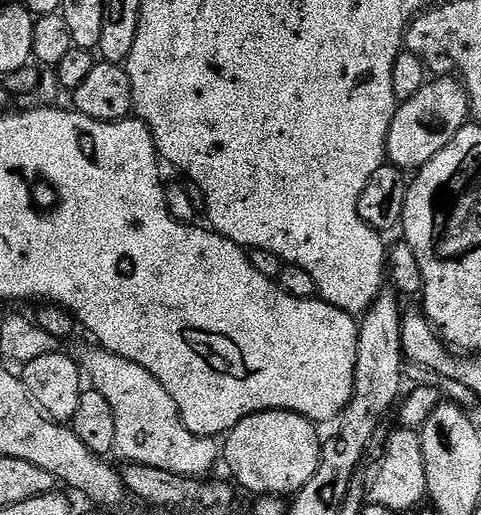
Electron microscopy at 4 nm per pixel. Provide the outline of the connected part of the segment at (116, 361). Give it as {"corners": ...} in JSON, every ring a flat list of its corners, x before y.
{"corners":[[94,347,84,361,84,373,92,380,92,387,108,399,108,407,112,407,112,415,116,415,116,453,122,456,123,462,131,465,147,465,160,467,160,471,172,471,181,477,201,478,214,464,220,461,220,445,213,437,197,437,180,419,180,411,176,403,172,403,172,395,160,387,160,383,140,363,132,363,120,355,110,353,107,349]]}

